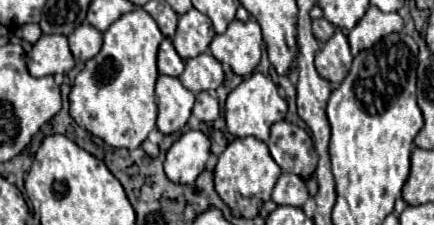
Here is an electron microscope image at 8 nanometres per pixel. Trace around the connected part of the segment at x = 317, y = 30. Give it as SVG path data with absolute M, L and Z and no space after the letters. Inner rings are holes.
M324 17L312 21L312 33L320 43L326 43L334 35L334 31L336 31L336 27L330 21L326 21Z

